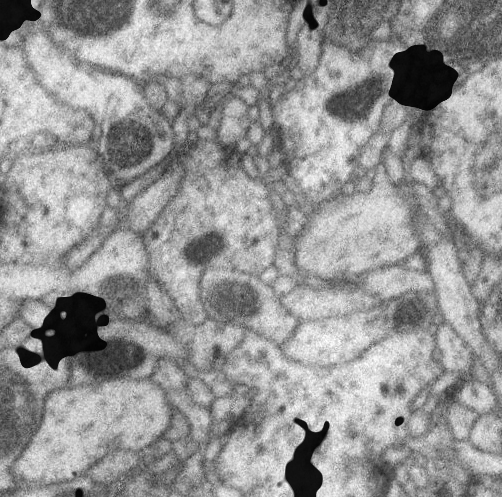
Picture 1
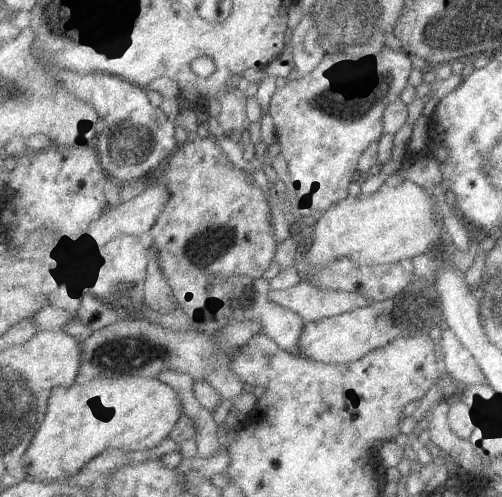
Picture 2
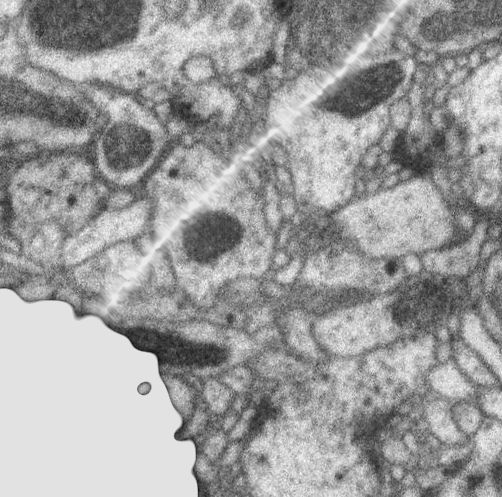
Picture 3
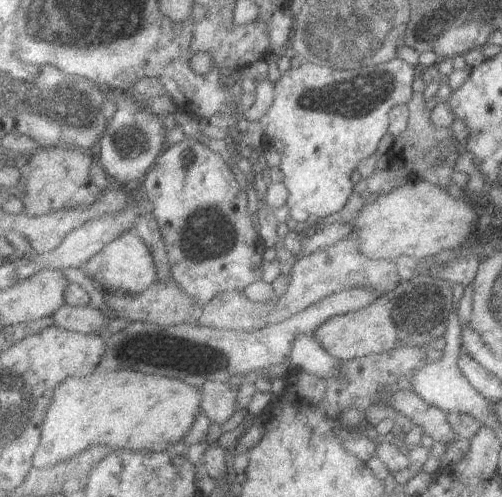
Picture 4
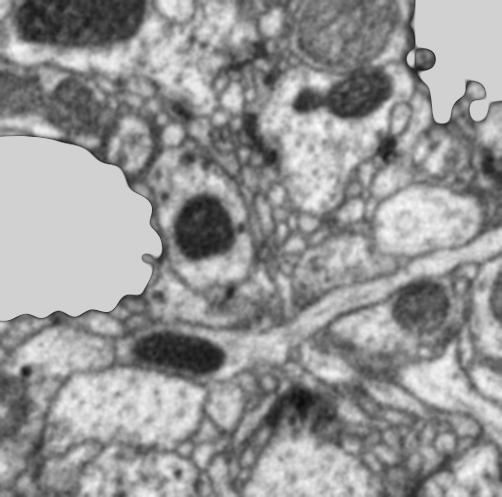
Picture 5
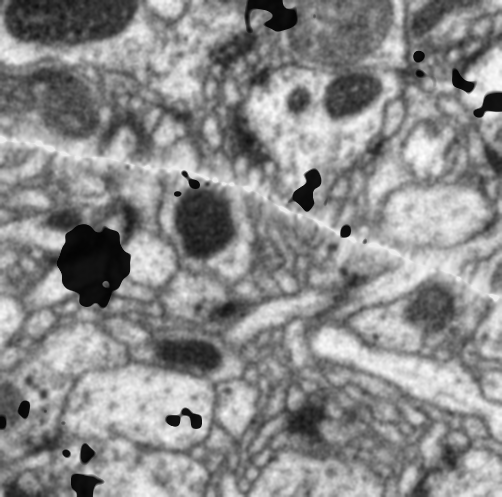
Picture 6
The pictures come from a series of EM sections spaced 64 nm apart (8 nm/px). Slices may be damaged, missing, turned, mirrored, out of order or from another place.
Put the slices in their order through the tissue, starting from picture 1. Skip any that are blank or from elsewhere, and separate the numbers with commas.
1, 2, 3, 4, 5, 6

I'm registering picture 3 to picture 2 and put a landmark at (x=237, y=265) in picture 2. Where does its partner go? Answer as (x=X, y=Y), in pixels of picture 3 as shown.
(x=241, y=260)

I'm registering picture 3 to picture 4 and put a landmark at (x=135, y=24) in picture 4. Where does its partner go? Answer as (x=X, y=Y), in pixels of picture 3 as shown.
(x=131, y=29)

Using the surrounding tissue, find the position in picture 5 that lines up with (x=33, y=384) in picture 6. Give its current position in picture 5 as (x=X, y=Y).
(x=26, y=382)

